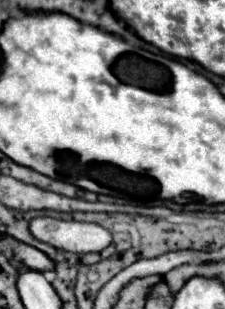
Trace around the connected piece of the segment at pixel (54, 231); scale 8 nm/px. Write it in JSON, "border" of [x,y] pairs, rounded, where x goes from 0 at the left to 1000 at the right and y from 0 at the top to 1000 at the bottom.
{"border":[[[160,702],[133,715],[133,754],[187,786],[311,819],[453,812],[498,786],[489,748],[427,722],[276,715],[240,702]]]}

